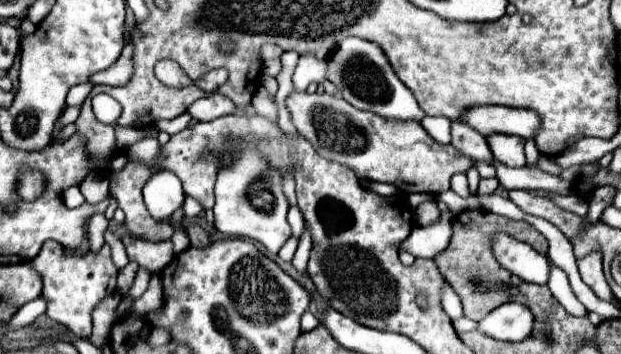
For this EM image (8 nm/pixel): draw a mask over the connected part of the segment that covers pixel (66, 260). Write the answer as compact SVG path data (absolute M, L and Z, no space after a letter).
M47 241L31 263L33 267L37 267L37 271L41 271L43 277L43 297L47 301L47 315L53 321L65 325L77 337L91 335L91 311L106 293L115 291L117 275L113 273L109 245L105 243L97 253L87 251L85 255L79 253L69 255L69 251L65 253L65 247L61 247L59 243Z

